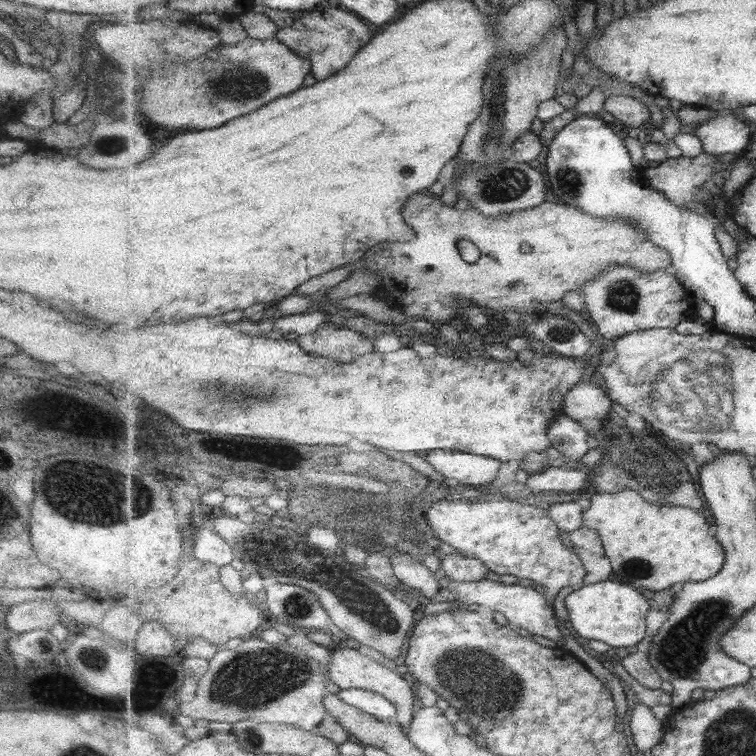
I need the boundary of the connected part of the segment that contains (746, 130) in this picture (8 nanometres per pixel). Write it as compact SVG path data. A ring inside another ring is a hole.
M719 114L708 121L705 121L701 125L698 126L695 134L703 141L704 144L704 152L707 154L742 154L747 148L747 144L749 144L749 140L751 140L751 130L753 128L749 128L747 124L750 124L746 121L741 122L741 120L737 120L735 116L719 116Z

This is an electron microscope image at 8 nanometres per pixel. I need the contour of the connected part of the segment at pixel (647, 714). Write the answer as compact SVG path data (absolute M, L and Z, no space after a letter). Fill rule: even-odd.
M639 701L634 703L630 716L629 727L634 745L638 752L647 755L662 743L665 732L651 708Z

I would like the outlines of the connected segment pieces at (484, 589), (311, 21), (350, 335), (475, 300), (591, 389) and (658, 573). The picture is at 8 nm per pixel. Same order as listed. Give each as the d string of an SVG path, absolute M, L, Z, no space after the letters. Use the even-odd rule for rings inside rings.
M442 577L444 585L448 590L455 592L458 596L458 600L466 603L471 608L489 607L492 611L502 613L509 625L514 628L523 628L530 634L536 634L537 636L543 636L545 638L559 641L564 640L565 633L561 622L558 620L555 611L551 605L551 601L546 594L536 592L533 587L520 586L518 583L513 585L505 585L499 581L493 581L489 579L483 579L473 582L459 582L453 579Z
M329 8L325 12L313 9L306 11L293 21L289 28L280 28L276 38L285 43L291 50L307 58L312 64L312 75L322 81L336 75L340 70L347 68L356 54L374 38L373 26L365 24L364 19L353 12Z
M346 327L321 329L313 334L296 337L313 356L327 356L351 364L357 358L373 352L373 341L363 333Z
M415 193L405 204L403 214L405 222L417 233L415 240L390 243L391 260L388 264L367 264L364 269L374 271L381 278L372 291L374 296L391 308L401 309L406 319L422 318L431 322L449 322L458 318L457 308L460 305L455 302L457 298L464 300L465 305L484 306L497 311L514 308L521 316L535 314L535 308L539 304L559 302L565 298L567 292L579 292L589 280L594 280L599 274L618 264L632 266L642 272L674 270L670 252L654 243L637 223L621 217L596 217L578 206L561 202L545 201L530 209L493 218L473 206L457 210L446 205L441 196ZM465 239L474 243L481 252L476 263L465 262L459 254L459 240Z
M594 382L579 383L563 398L563 413L575 420L589 419L605 422L612 410L609 394Z
M627 489L615 494L595 493L591 506L584 511L584 527L601 535L606 556L613 568L614 580L639 590L659 592L679 583L709 580L719 573L725 564L724 546L717 540L716 535L709 534L707 520L699 511L685 506L659 506L644 500L636 490Z

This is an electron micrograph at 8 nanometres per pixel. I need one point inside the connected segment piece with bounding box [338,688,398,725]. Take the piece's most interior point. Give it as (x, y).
(373, 703)

